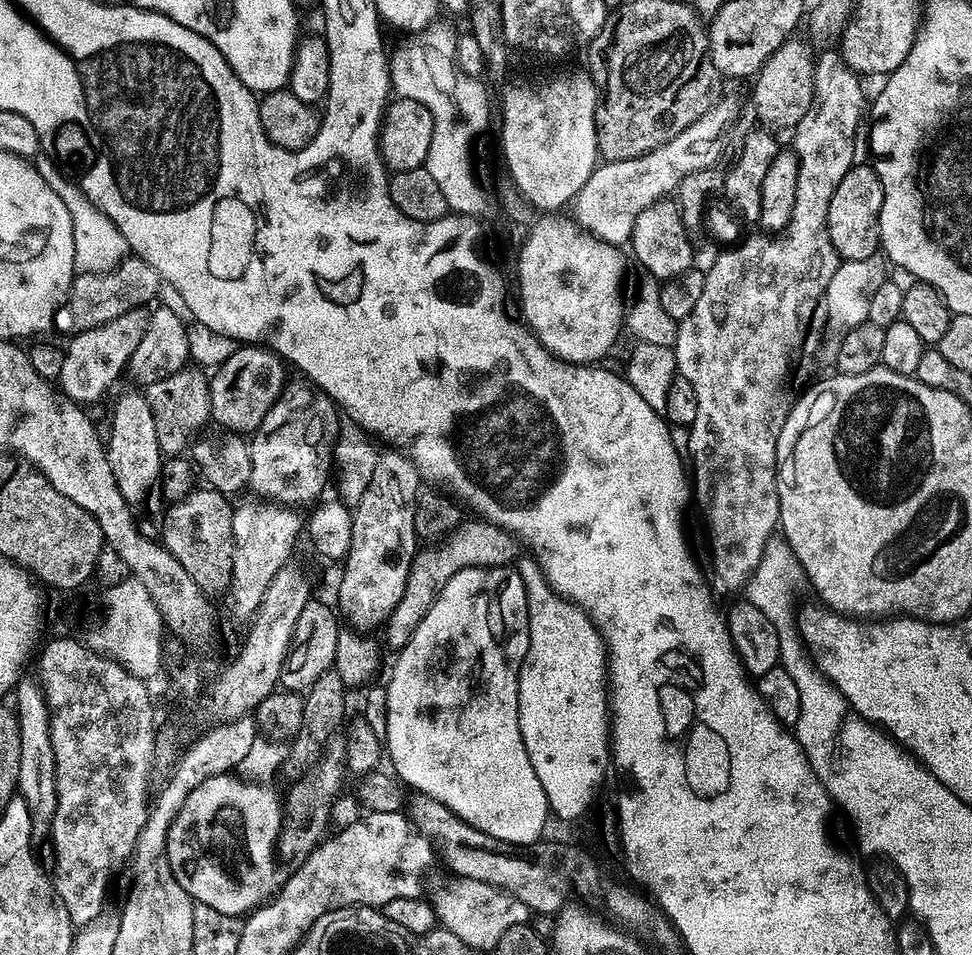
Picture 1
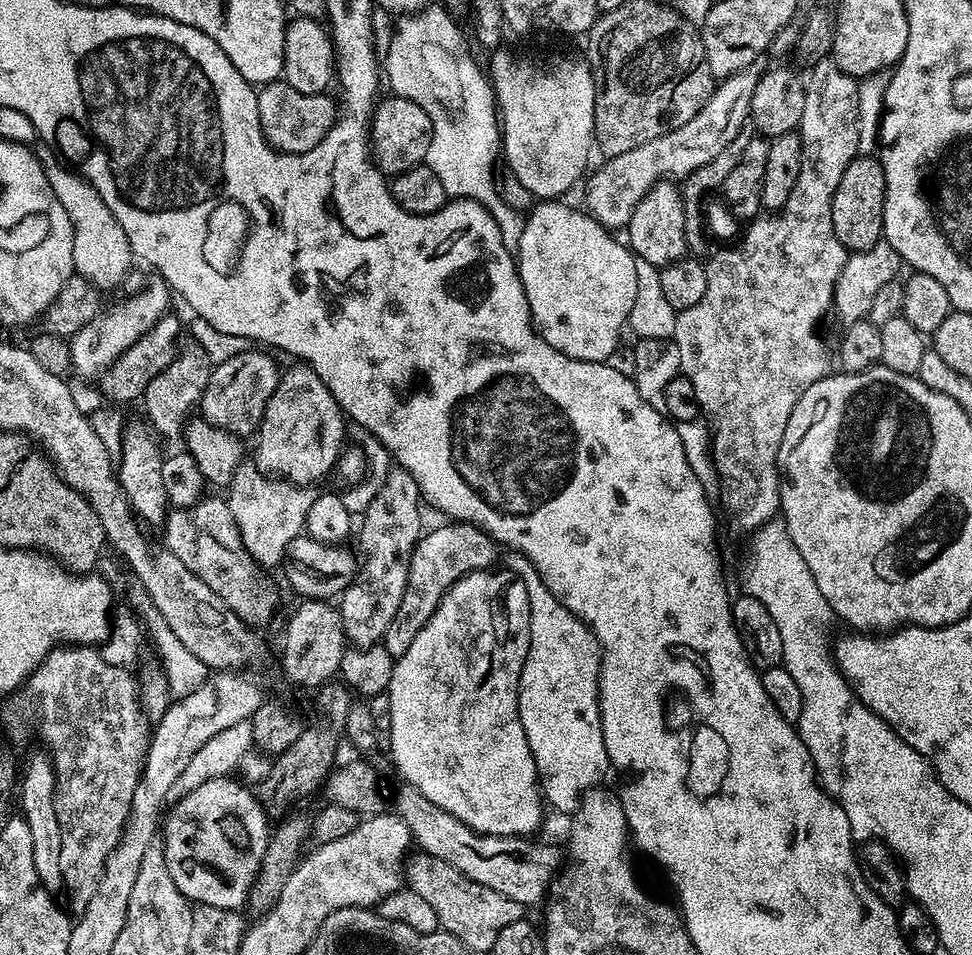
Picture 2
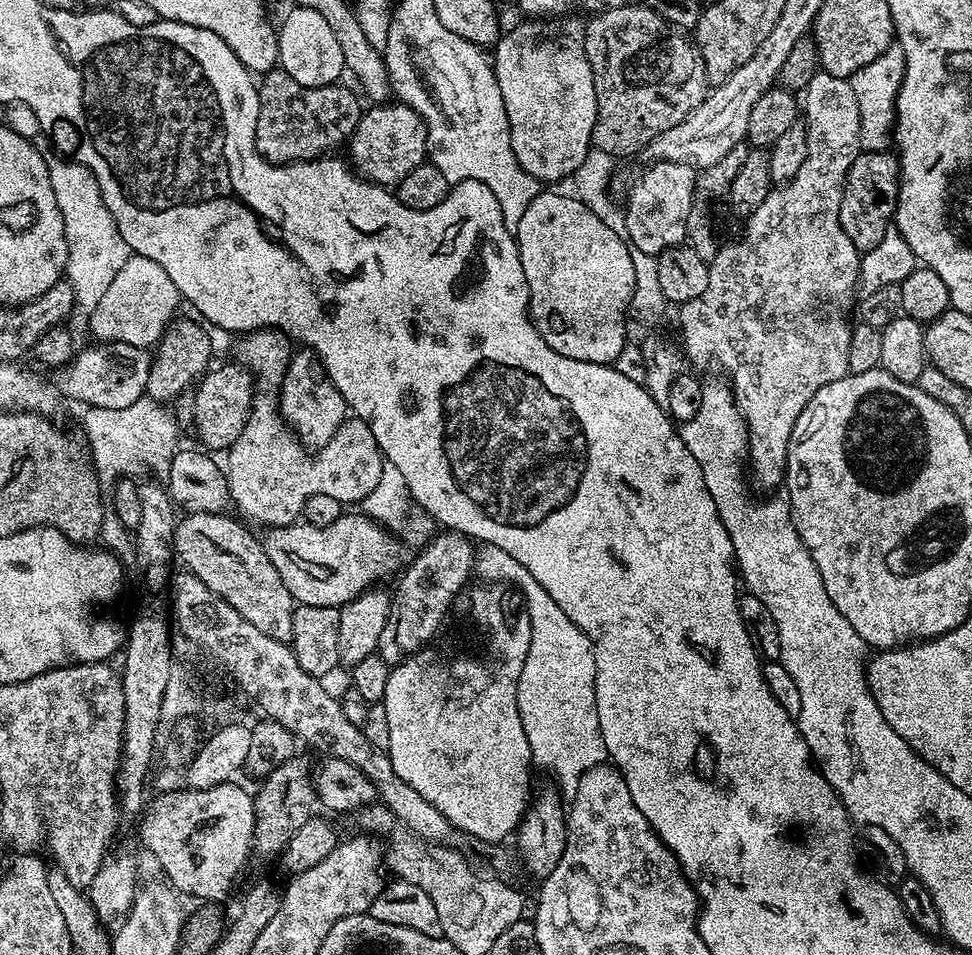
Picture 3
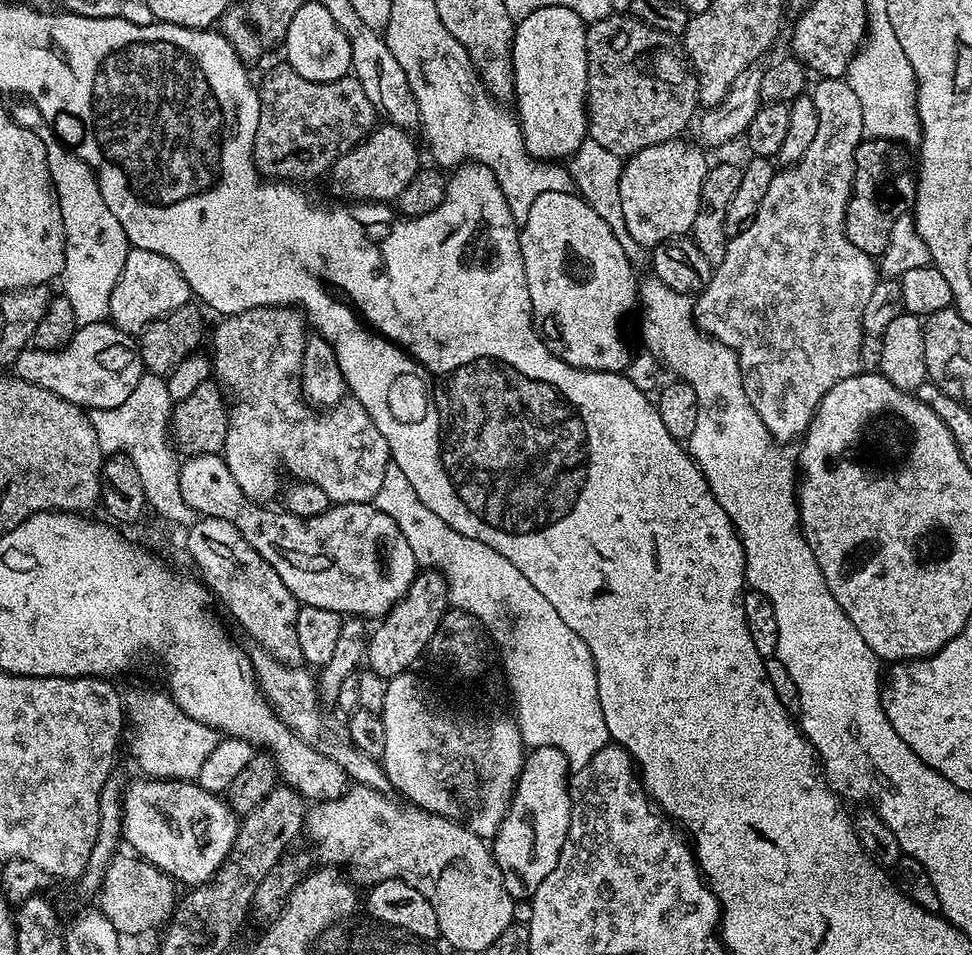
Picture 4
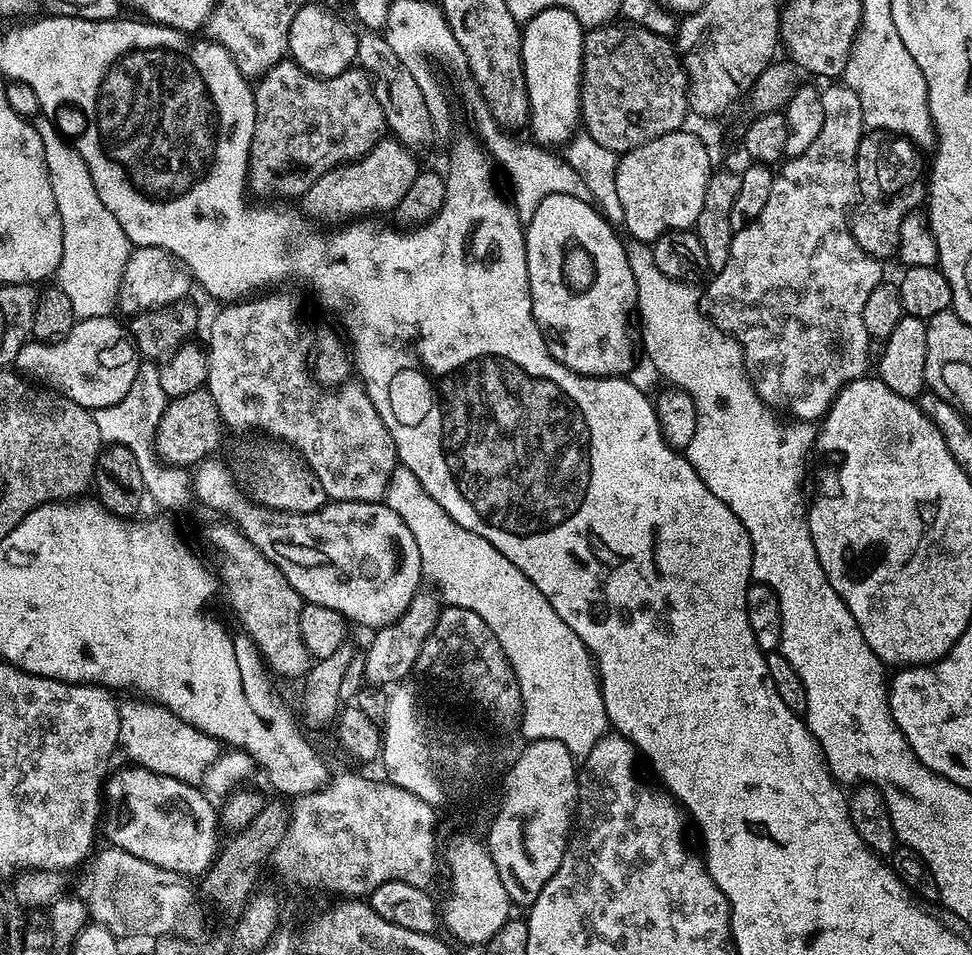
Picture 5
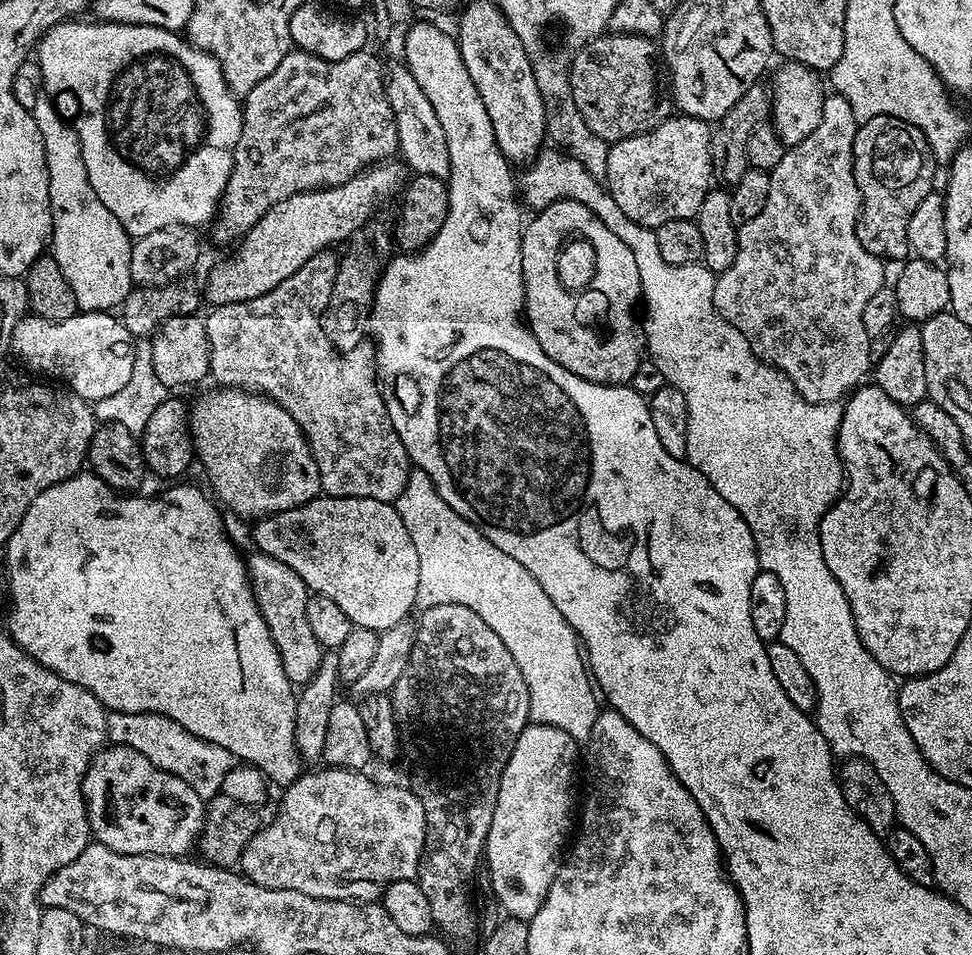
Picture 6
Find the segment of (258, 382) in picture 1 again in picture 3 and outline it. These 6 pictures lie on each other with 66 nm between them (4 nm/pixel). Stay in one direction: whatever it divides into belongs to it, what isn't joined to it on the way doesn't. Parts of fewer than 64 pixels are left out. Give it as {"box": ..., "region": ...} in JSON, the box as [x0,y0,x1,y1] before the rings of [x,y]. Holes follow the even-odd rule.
{"box":[192,363,254,450],"region":[[[239,363],[224,364],[221,368],[213,367],[199,381],[195,389],[196,397],[192,400],[192,416],[196,419],[196,432],[200,435],[200,440],[205,449],[221,448],[227,450],[231,448],[232,443],[242,434],[242,430],[248,421],[248,415],[252,409],[252,397],[254,395],[254,377],[249,369],[240,367]]]}

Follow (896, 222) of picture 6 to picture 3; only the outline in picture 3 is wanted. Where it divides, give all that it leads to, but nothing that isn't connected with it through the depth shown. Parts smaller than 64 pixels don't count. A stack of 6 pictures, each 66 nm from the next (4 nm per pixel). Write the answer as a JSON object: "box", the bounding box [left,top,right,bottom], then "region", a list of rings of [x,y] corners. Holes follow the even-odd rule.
{"box":[840,151,900,254],"region":[[[861,151],[860,155],[854,158],[854,162],[848,171],[848,177],[844,183],[842,194],[842,206],[840,207],[840,221],[842,230],[850,242],[861,254],[869,252],[878,242],[882,242],[882,234],[893,223],[896,214],[896,201],[900,198],[900,161],[891,151],[866,152]]]}

